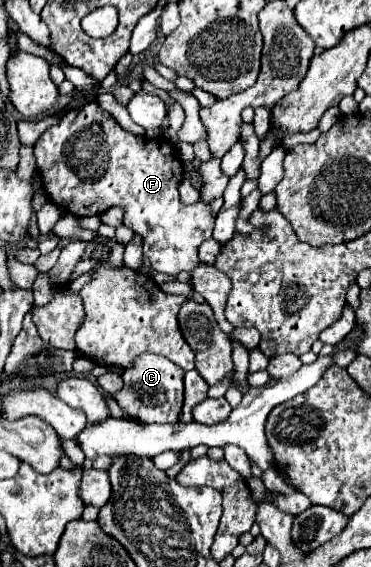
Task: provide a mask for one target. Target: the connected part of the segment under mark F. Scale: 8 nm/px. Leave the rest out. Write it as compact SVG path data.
M92 101L82 105L80 109L68 111L58 125L48 127L36 141L34 155L48 197L64 211L76 217L86 217L100 215L114 205L124 207L124 223L132 227L134 233L144 237L144 255L150 259L154 271L168 275L178 275L180 271L190 273L200 263L198 245L204 239L212 237L214 215L210 213L210 207L202 201L188 207L180 203L178 183L182 181L182 161L172 143L164 143L162 139L146 141L124 131L108 111L104 111L96 101Z

